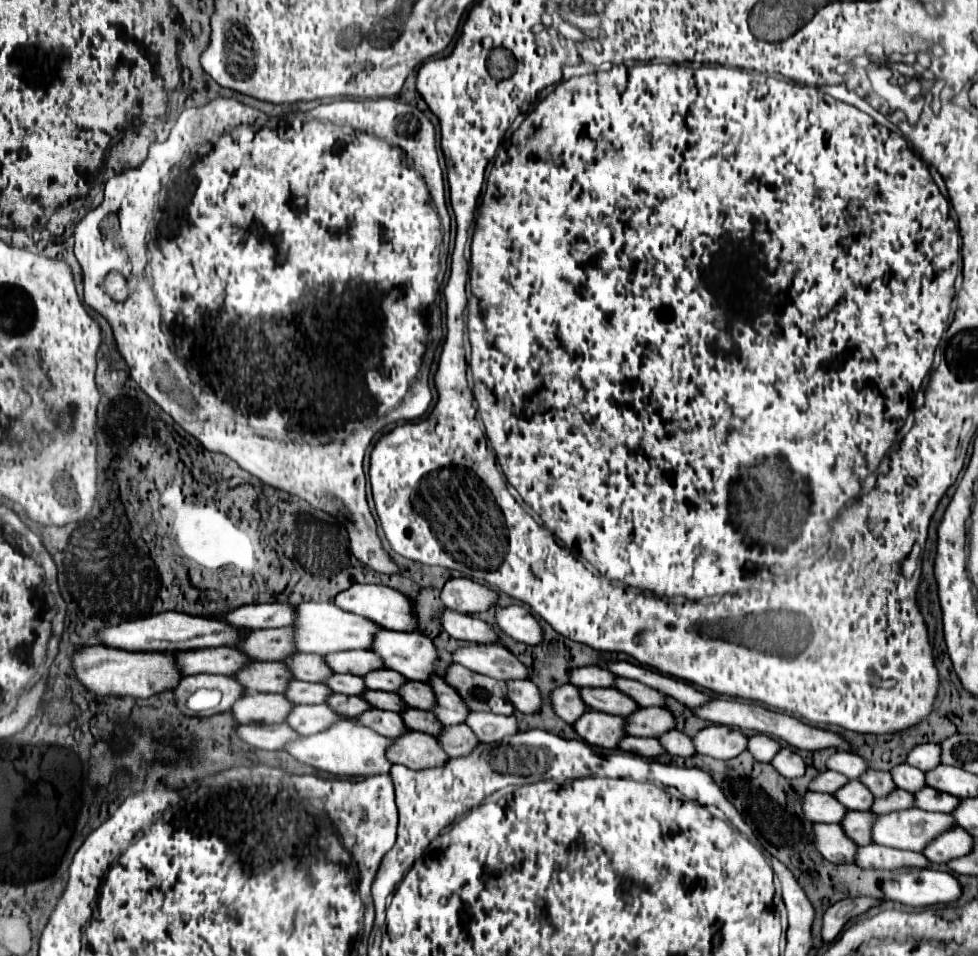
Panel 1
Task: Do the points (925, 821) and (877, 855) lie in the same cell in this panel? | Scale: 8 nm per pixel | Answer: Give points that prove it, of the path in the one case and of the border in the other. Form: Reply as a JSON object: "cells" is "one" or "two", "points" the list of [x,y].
{"cells":"two","points":[[872,843],[880,844],[881,846],[888,846],[891,848],[898,848],[901,850],[921,852]]}

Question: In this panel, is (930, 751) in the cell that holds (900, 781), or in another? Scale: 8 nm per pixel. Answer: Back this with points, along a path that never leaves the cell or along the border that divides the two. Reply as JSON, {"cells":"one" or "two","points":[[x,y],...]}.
{"cells":"two","points":[[904,762],[910,764],[911,766],[914,766],[915,768],[919,768],[919,770],[922,770],[925,773]]}

